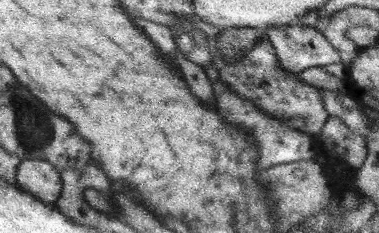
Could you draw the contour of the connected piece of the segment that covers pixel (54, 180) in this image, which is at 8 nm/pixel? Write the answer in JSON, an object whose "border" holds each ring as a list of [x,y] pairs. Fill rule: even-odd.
{"border":[[[25,160],[18,165],[17,186],[32,195],[41,202],[54,207],[60,193],[63,182],[58,171],[45,160]]]}

